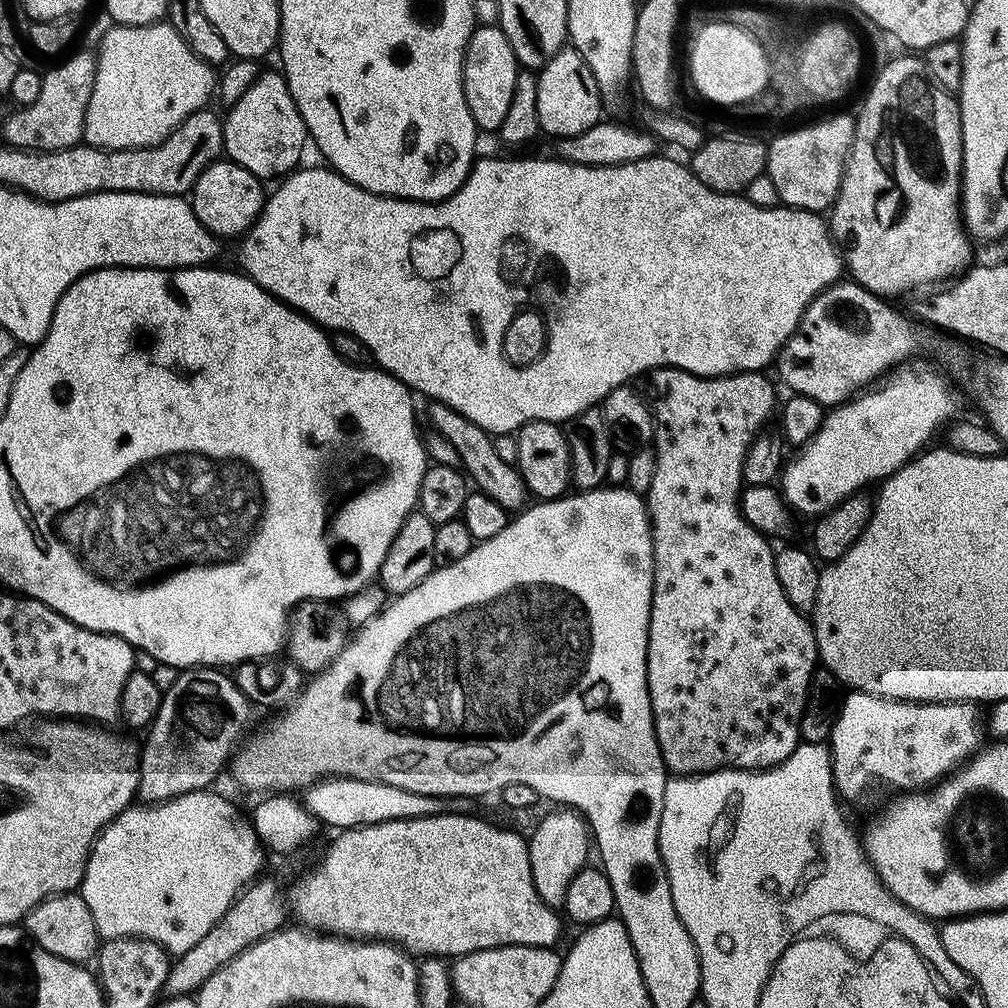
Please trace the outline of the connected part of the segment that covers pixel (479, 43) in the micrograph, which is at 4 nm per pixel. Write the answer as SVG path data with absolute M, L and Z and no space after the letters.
M498 26L477 27L464 55L464 97L481 133L499 133L514 98L517 73L516 55L504 31Z

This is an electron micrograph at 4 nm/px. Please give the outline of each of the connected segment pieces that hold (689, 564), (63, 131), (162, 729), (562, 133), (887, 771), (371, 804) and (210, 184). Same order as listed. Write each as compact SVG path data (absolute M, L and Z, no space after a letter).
M654 368L650 373L652 392L656 395L656 404L654 400L654 451L656 453L656 465L654 466L654 482L650 482L650 490L646 493L648 519L652 522L652 557L654 558L654 566L652 567L652 609L650 610L650 622L648 623L648 693L652 703L652 721L656 731L656 741L664 759L665 769L669 773L678 776L698 776L702 772L717 772L719 768L751 768L753 770L772 768L775 764L781 764L786 758L790 758L790 754L794 754L794 750L802 743L800 739L800 719L804 713L804 704L808 701L808 687L818 667L816 629L813 621L805 613L799 612L794 606L790 606L790 598L786 598L786 594L782 594L782 586L778 582L776 571L774 570L776 552L774 548L768 545L771 544L769 537L758 531L754 526L750 526L750 522L746 522L746 518L740 513L740 505L738 503L738 497L742 491L742 466L748 453L748 447L767 425L764 423L771 416L773 419L774 413L778 408L778 400L776 404L776 388L764 375L763 371L758 371L734 372L730 376L695 376L681 368Z
M75 52L60 62L65 64L60 64L49 72L45 71L40 97L32 104L16 110L20 112L14 113L5 122L4 136L8 139L5 141L11 147L38 152L60 152L81 143L86 110L96 81L96 56L88 52Z
M197 666L185 668L177 676L161 695L158 714L147 729L148 737L142 740L138 796L144 802L172 800L183 792L211 789L252 720L253 705L227 671Z
M565 46L558 54L554 54L554 58L550 58L550 62L539 69L536 80L538 118L545 133L548 131L555 138L567 138L582 134L590 130L590 126L601 123L602 97L598 82L582 54L573 47Z
M849 691L840 701L840 711L836 713L836 721L832 723L832 738L830 741L830 755L832 758L832 783L836 785L837 793L841 797L856 796L871 780L881 780L884 784L893 784L896 790L924 790L941 781L945 776L951 776L965 760L971 760L981 747L982 716L976 713L977 705L972 702L949 702L947 704L930 704L919 700L888 700L884 696L875 696L865 692Z
M353 776L321 778L304 794L302 803L308 811L321 825L329 824L330 827L336 828L335 830L374 826L378 822L413 820L419 816L438 816L445 811L445 801L439 796L418 794L402 786L390 786L390 782L359 780Z
M220 158L208 164L190 191L190 203L198 222L202 222L202 226L206 226L206 230L210 230L217 238L243 237L264 208L266 191L264 192L260 184L263 184L261 177L250 174L250 170L232 163L227 158Z

